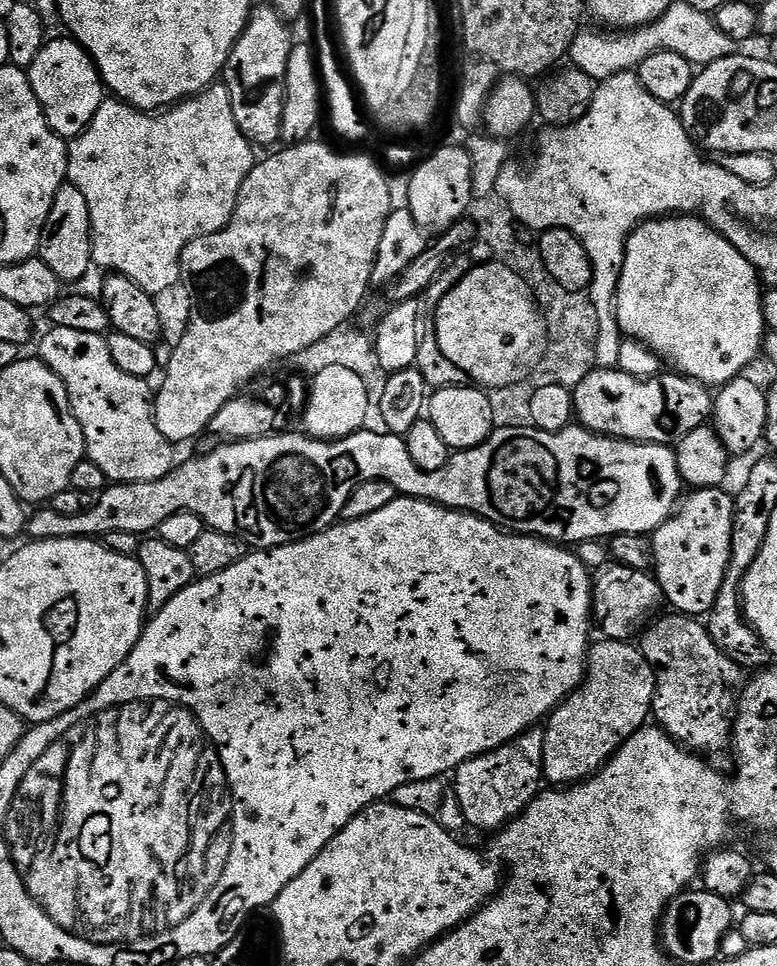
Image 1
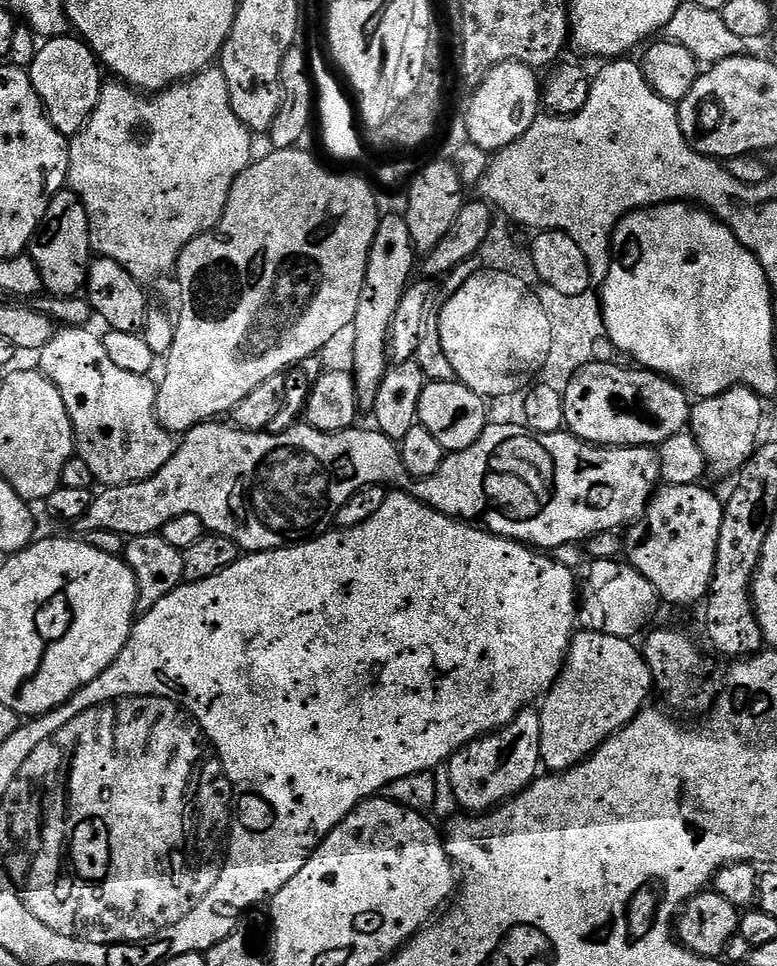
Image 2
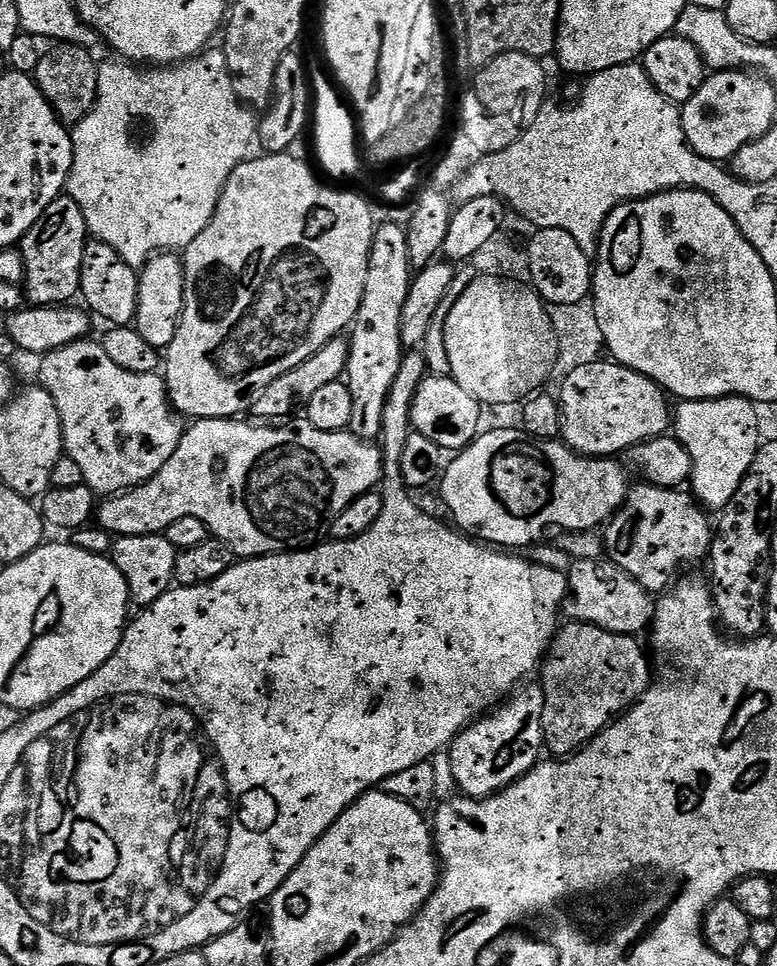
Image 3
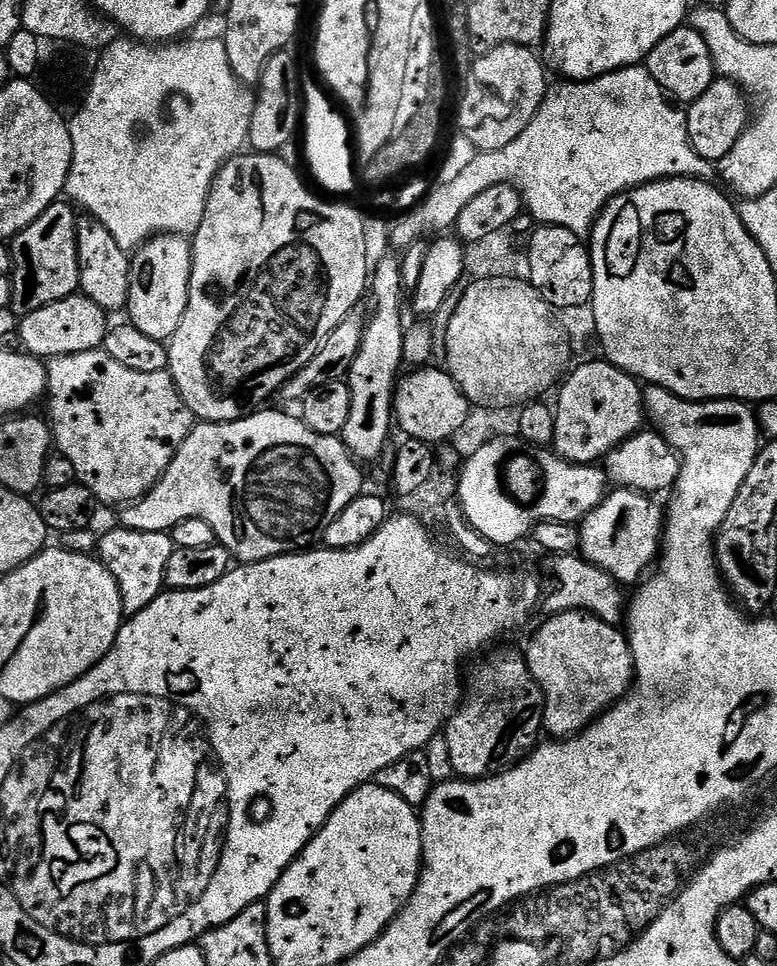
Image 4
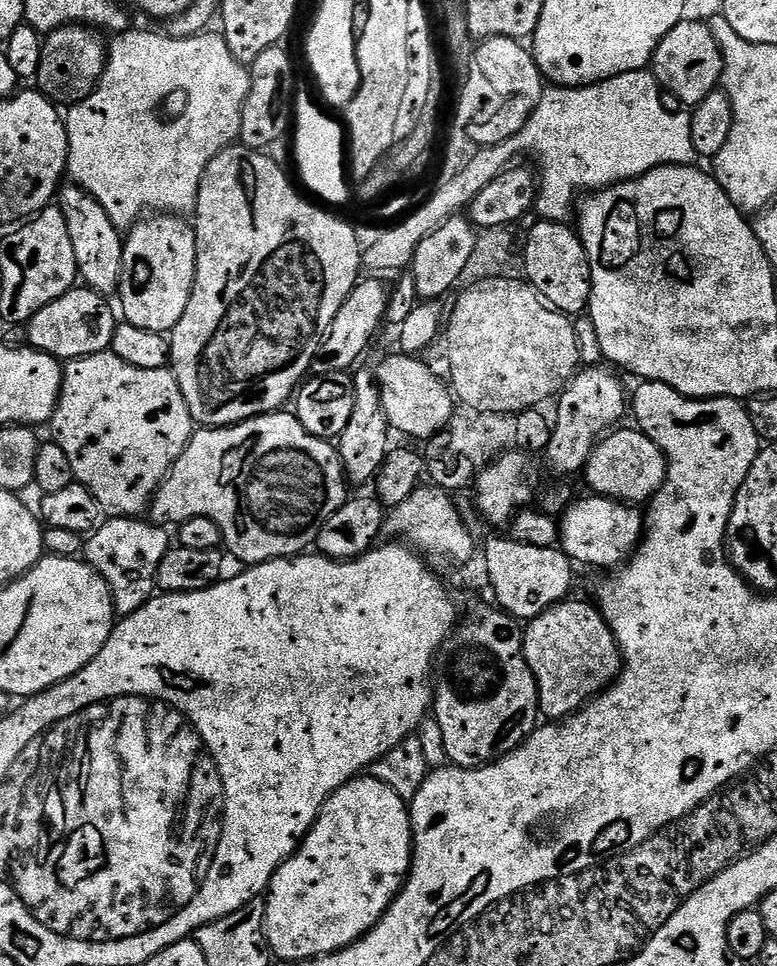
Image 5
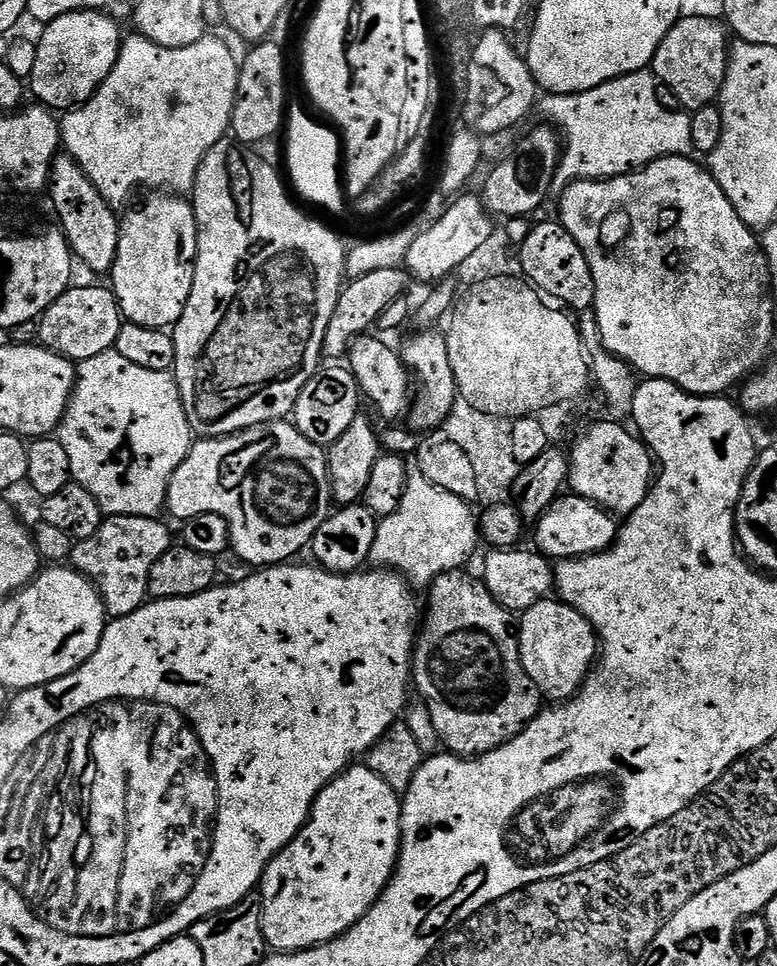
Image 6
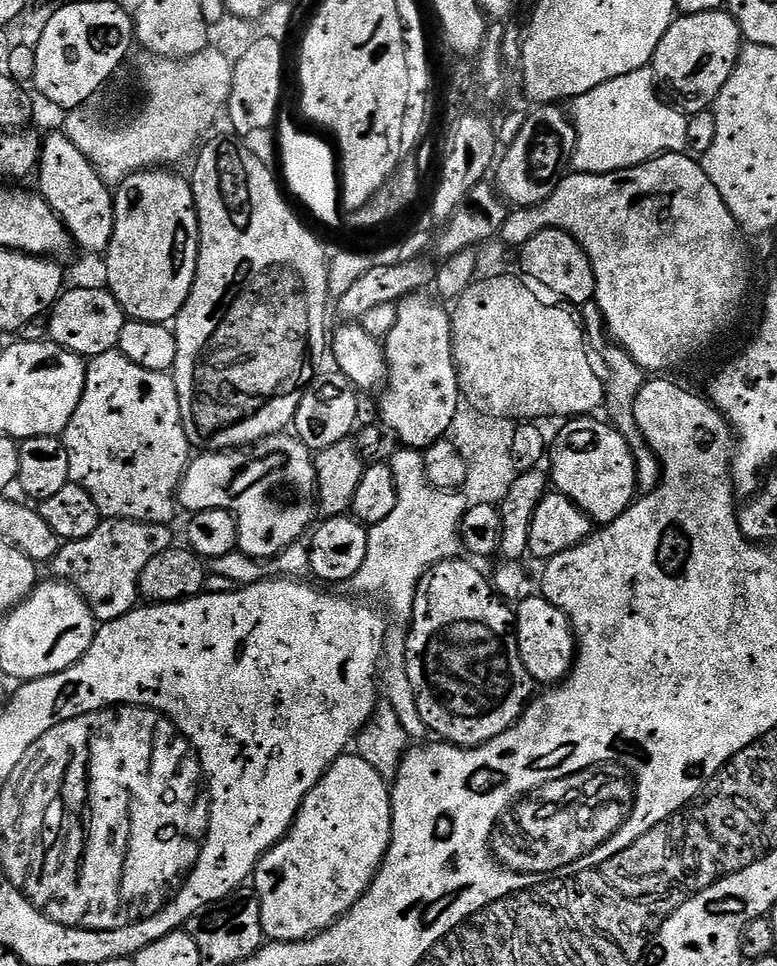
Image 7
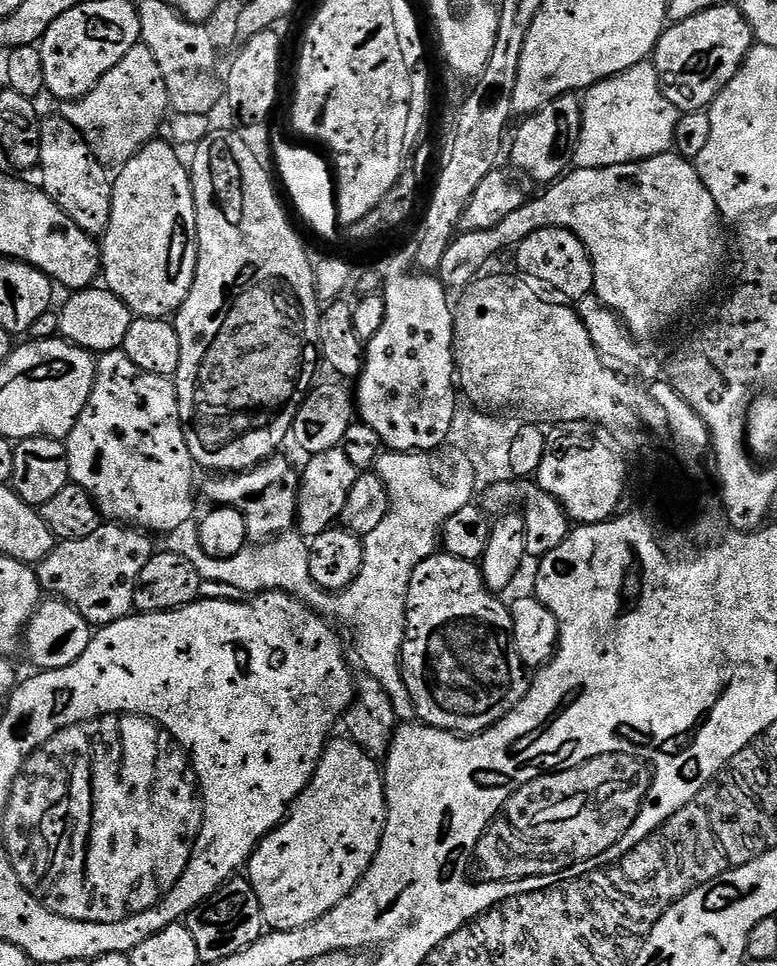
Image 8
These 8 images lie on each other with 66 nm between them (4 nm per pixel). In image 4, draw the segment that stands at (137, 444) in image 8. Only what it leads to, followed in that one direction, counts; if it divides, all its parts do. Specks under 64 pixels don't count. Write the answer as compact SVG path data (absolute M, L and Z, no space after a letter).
M85 348L78 352L66 352L63 356L51 357L47 361L46 367L48 369L46 396L47 399L52 399L52 405L49 406L46 416L50 421L55 451L61 456L70 458L70 463L73 464L76 471L77 481L83 484L84 487L89 488L93 497L99 503L101 500L104 504L120 506L139 500L160 479L161 474L167 470L168 463L172 461L172 456L176 453L176 449L180 447L180 443L188 437L189 432L194 427L192 411L186 406L186 402L182 402L182 398L176 389L176 383L172 381L172 373L165 370L154 374L142 374L139 370L130 370L126 366L114 362L114 358L110 358L110 354L106 354L100 348Z

